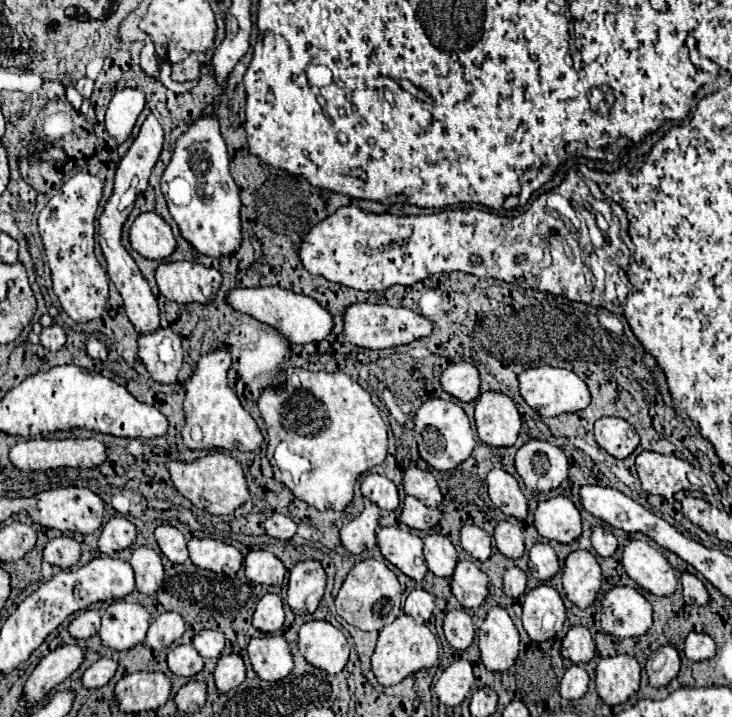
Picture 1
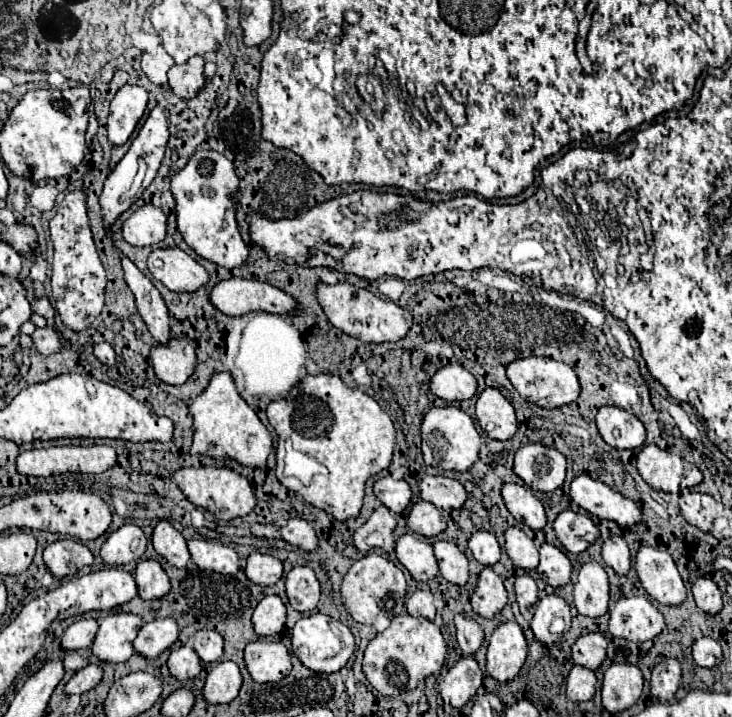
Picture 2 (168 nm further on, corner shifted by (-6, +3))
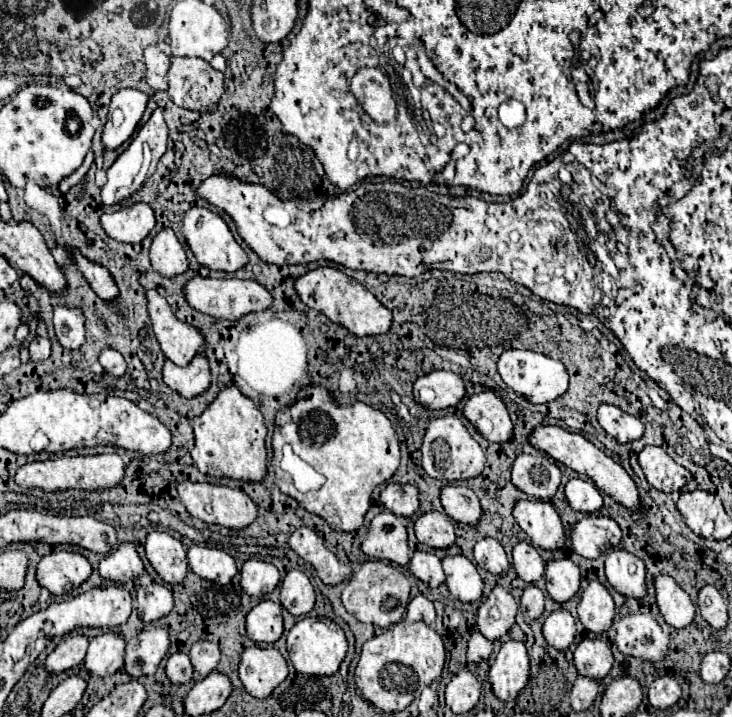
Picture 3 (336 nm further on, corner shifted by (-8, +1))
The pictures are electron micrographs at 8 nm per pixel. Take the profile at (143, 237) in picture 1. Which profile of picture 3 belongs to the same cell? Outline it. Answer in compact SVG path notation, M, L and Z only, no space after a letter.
M136 202L132 206L120 208L116 212L102 214L100 224L110 238L114 238L118 242L138 244L156 226L156 218L148 204Z

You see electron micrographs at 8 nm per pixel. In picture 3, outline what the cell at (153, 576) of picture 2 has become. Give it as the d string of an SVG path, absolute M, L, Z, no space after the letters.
M156 582L142 586L136 592L136 600L138 600L138 616L144 622L156 622L166 614L170 614L172 610L172 592Z

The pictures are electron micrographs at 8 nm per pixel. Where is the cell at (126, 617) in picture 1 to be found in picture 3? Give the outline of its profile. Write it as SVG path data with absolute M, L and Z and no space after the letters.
M114 632L92 638L84 658L84 668L92 676L112 676L124 666L124 646L126 642Z

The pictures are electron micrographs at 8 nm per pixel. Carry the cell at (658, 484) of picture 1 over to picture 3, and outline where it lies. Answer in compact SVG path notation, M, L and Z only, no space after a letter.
M646 446L638 454L638 462L654 488L665 493L680 491L692 482L692 474L674 462L660 446Z

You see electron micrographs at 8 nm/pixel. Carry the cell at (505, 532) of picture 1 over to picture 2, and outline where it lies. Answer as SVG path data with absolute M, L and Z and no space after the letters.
M518 526L506 530L506 554L518 568L532 570L538 566L538 548Z

